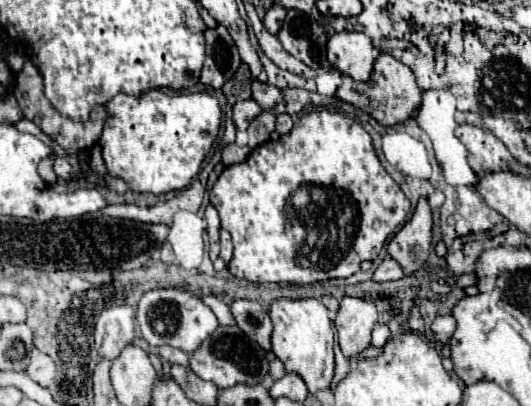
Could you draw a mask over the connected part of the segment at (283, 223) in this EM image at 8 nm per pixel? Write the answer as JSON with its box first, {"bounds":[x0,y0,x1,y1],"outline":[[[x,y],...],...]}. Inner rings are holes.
{"bounds":[210,110,410,284],"outline":[[[314,110],[314,112],[304,114],[294,124],[290,134],[280,136],[278,142],[264,142],[262,146],[258,146],[250,152],[246,162],[226,166],[224,172],[220,174],[218,182],[210,190],[210,204],[218,210],[222,228],[230,232],[232,242],[234,242],[234,258],[230,262],[230,272],[236,278],[244,278],[250,282],[276,282],[276,284],[312,284],[312,282],[322,282],[322,280],[330,280],[330,278],[352,276],[356,270],[360,270],[360,264],[364,260],[374,260],[380,254],[388,236],[392,236],[398,230],[398,226],[404,224],[404,220],[410,212],[410,200],[404,196],[400,186],[390,178],[390,174],[384,170],[384,166],[376,158],[368,132],[356,120],[352,120],[344,114],[338,114],[338,112],[330,112],[330,110]]]}

